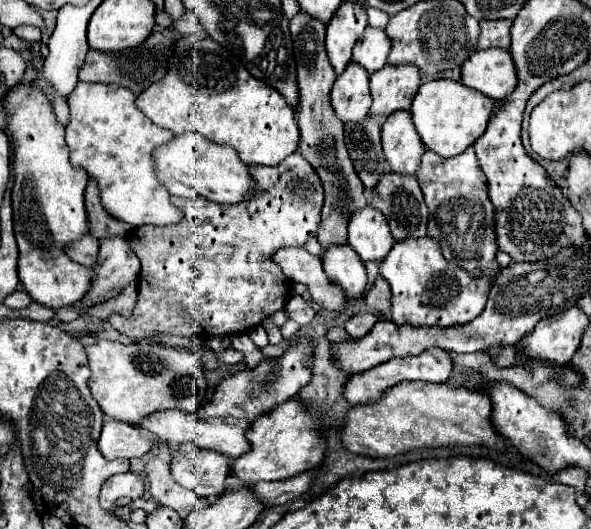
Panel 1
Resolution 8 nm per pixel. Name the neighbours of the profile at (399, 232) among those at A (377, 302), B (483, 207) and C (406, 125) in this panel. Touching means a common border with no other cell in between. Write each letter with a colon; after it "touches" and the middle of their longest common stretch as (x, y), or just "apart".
A: apart
B: touches (425, 203)
C: touches (401, 174)

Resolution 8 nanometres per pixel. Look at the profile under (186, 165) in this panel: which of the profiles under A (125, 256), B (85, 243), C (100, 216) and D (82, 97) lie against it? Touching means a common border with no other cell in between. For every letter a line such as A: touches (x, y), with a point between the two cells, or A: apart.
A: apart
B: apart
C: apart
D: touches (154, 167)

